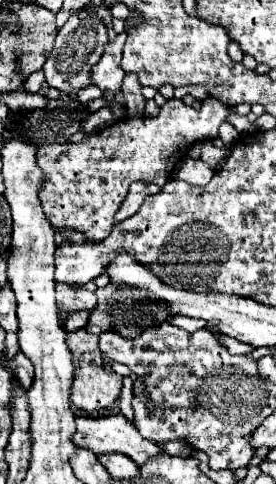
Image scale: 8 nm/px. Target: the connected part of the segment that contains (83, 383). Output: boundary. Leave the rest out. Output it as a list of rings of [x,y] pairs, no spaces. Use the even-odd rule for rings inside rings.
[[[80,328],[68,334],[68,346],[72,352],[72,362],[74,362],[74,380],[70,388],[72,404],[86,416],[94,416],[96,412],[110,408],[120,396],[122,378],[116,372],[108,372],[104,368],[104,358],[98,348],[98,336],[86,332],[86,328]]]

